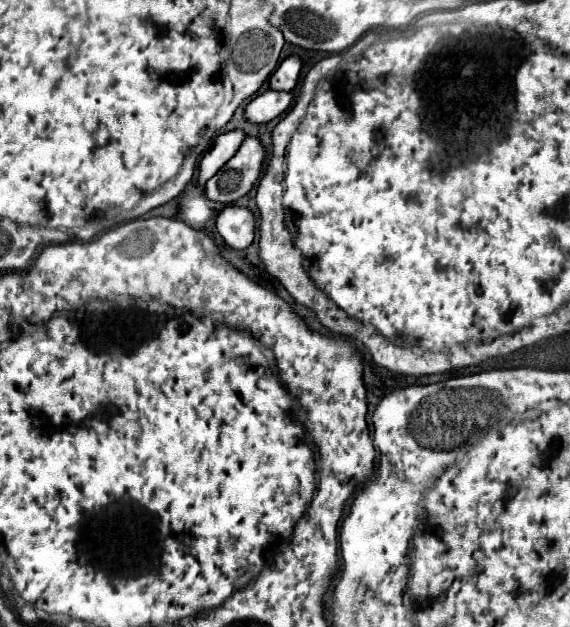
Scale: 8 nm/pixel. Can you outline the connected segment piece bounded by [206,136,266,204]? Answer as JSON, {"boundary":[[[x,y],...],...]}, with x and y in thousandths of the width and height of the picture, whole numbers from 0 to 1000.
{"boundary":[[[432,217],[418,242],[361,290],[361,313],[375,322],[411,325],[435,309],[460,274],[467,239],[446,217]]]}

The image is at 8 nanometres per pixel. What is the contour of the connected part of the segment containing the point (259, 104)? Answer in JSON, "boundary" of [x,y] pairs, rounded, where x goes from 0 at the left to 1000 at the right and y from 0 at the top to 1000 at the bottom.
{"boundary":[[[467,144],[453,150],[435,169],[432,169],[432,188],[439,195],[460,198],[474,195],[477,188],[491,185],[516,159],[512,147],[484,147],[484,144]]]}

